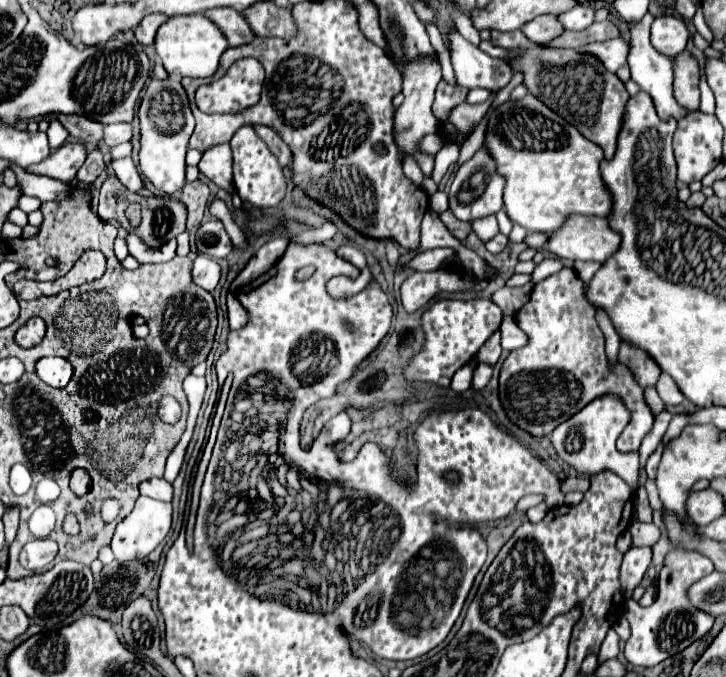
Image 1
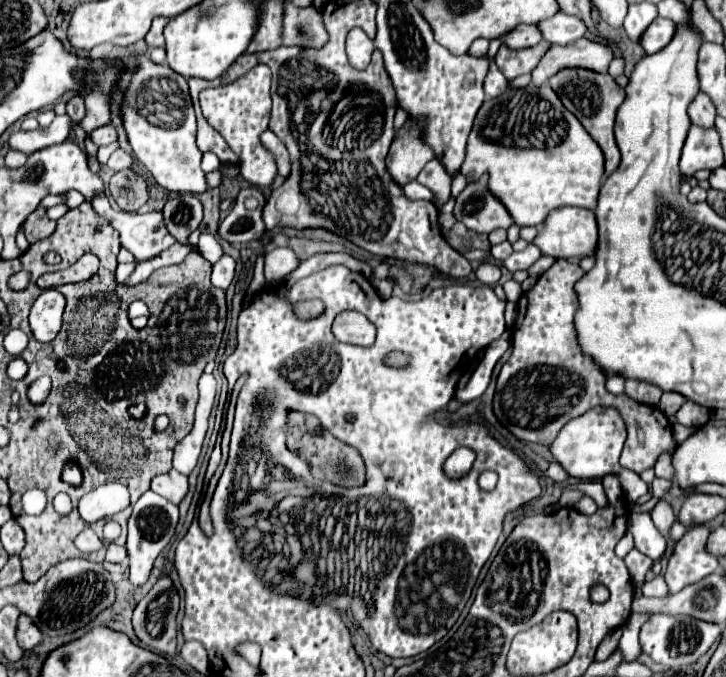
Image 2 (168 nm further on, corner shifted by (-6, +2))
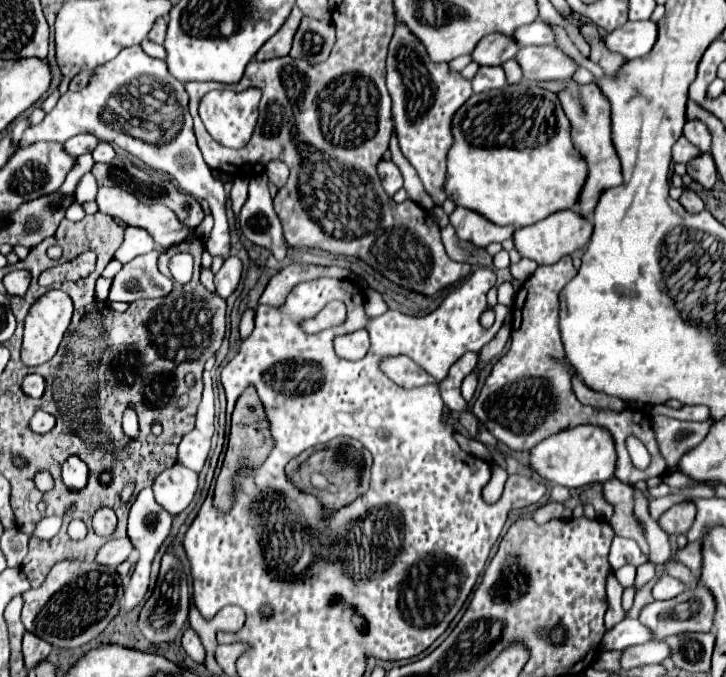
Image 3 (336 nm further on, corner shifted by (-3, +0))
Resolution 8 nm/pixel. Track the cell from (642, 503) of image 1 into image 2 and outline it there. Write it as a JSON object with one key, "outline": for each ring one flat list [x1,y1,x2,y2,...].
{"outline":[[659,500,655,504,655,508,651,510,651,516,653,516,653,522,655,526,663,532,663,536,667,538,667,550,665,550,665,560,671,558,671,550,675,546,675,540,671,538,671,526,675,524,675,514,673,514,673,508,665,502,665,500]]}

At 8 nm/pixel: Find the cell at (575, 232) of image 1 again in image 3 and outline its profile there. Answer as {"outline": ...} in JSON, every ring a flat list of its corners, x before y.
{"outline":[[560,210,556,214,550,214,548,218,526,226,526,228,518,228,514,232,514,244,516,250,520,252,522,258,530,258,538,264,554,264,558,262,562,256,568,256,580,248,584,248,588,244,592,236,592,222,586,220,582,214,572,212,572,210]]}

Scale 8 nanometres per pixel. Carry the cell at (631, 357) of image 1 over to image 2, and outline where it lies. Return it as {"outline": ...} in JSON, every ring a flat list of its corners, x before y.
{"outline":[[627,380,625,382,625,394,637,402,643,402,647,406,657,406,659,398,661,398,661,390,653,384,647,382,639,382,639,380]]}

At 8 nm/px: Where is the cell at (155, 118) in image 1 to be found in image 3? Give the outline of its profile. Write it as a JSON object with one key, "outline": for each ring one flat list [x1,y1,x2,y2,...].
{"outline":[[140,46,124,48,114,60,92,70,86,88,80,92,66,92,58,100,56,108,38,126,32,126,24,132,22,142,26,146,40,140,64,144,76,134,94,134,98,140,106,140,120,146,122,150,128,150,152,170,162,170,172,176,180,190,188,192,196,200,206,200,216,224,206,248,212,256,230,256,228,220,224,212,224,184,212,176,212,170,198,150,192,130,192,116,188,112,186,90,182,82,178,82,168,72,164,60,146,56]]}

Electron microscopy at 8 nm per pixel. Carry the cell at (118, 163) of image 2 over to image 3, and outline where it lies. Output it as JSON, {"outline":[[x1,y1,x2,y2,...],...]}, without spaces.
{"outline":[[100,142,96,146,96,150,92,152,92,156,94,156,96,162,112,162,114,156,116,156,116,152,114,152,114,148,108,142]]}

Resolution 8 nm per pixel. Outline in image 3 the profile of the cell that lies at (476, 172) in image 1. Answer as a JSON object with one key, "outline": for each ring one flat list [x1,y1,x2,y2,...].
{"outline":[[458,206,450,214,450,224,454,226,458,238,468,240,480,248,486,248,490,242,504,242,516,230,514,226,496,226,482,214,464,206]]}

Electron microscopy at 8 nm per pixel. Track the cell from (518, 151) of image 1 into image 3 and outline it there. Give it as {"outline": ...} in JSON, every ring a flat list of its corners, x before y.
{"outline":[[514,84,504,86,502,90,474,94,456,114,452,134,454,144,452,152,448,152,446,192,454,204,472,208,498,226,512,224,516,228,536,224,558,210,576,208,588,178,588,166,572,144,570,120,560,108,554,92,538,86,522,88,522,84]]}

